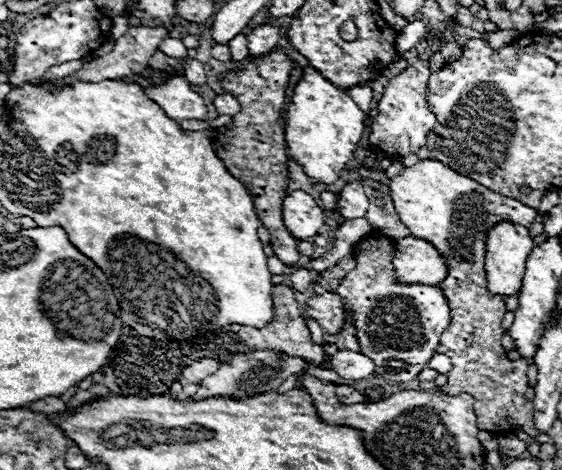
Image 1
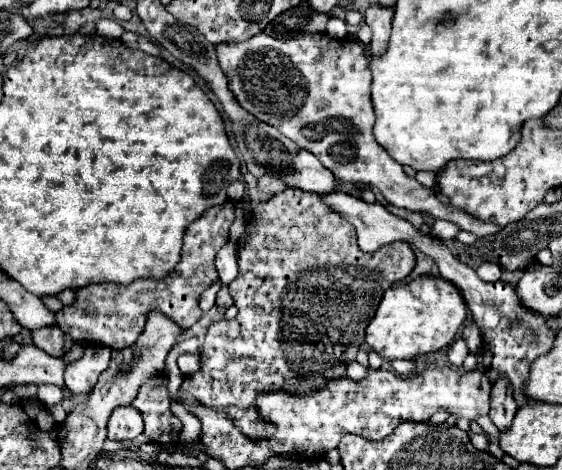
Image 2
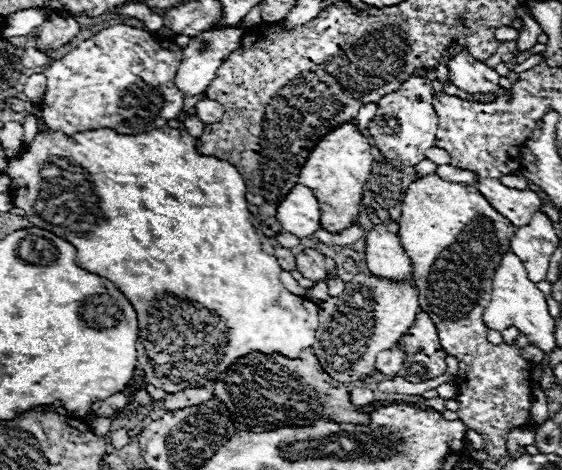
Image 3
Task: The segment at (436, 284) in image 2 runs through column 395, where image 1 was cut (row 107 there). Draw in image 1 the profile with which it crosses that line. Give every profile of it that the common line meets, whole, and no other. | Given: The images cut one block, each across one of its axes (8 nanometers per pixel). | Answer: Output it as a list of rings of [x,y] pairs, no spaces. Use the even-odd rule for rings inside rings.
[[[306,68],[302,80],[294,88],[292,102],[286,108],[286,144],[288,156],[294,158],[304,174],[316,184],[334,184],[348,162],[354,158],[356,146],[364,132],[364,112],[358,104],[320,76],[318,70]]]

